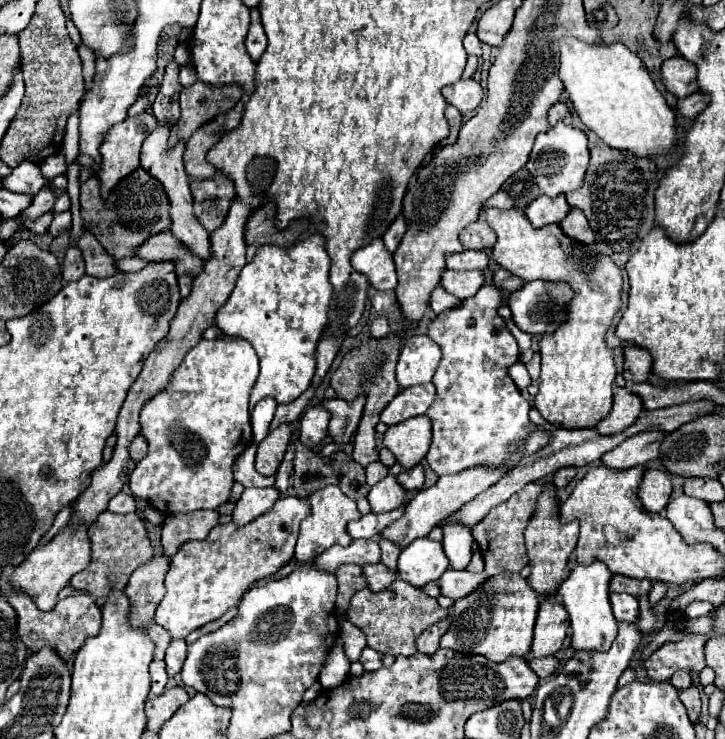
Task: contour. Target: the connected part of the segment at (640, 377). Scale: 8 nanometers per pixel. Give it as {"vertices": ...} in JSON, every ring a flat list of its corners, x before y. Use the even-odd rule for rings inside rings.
{"vertices":[[623,344,625,350,625,366,623,366,623,378,627,382,645,382,651,374,651,354,645,348,639,348,635,344]]}

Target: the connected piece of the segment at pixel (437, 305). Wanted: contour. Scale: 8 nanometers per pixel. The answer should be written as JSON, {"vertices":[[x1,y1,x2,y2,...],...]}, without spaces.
{"vertices":[[437,286,435,292,433,292,433,296,431,296,431,310,435,314,439,314,443,310,449,310,453,306,459,306,459,304,461,304,461,300,455,298,455,296,451,296,449,292,445,292,441,286]]}

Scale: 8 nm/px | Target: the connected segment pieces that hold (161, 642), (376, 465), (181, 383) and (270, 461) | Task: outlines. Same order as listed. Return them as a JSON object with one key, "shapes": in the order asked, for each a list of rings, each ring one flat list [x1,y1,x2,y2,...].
{"shapes":[[[155,624,151,630,149,630,149,636,151,636,151,640,155,642,155,654,153,654,153,658,155,660,163,660,163,656,165,656,165,650,167,650,167,646,169,646,169,642,171,642,171,636,163,630,163,626,159,626,159,624]],[[373,462,373,464,369,464,367,468,367,484,369,486,375,486,379,480,383,480,385,476,387,476,387,466,383,466,381,462]],[[201,340,187,352,179,368,173,372,165,390,155,394,141,408,141,436,149,444,147,456,129,476,133,496,147,500,165,516,187,514,195,510,215,510,229,500,233,486,233,462,253,444,249,422,249,394,259,374,259,360,253,346,243,340]],[[281,424,273,432,269,432,257,448,255,470,263,476,273,476,285,456,289,440,291,440,291,428,287,424]]]}

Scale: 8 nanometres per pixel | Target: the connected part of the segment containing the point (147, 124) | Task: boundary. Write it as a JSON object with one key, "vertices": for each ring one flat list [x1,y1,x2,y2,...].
{"vertices":[[143,112,135,118,125,118,125,122,115,124,115,128,111,128,103,140,103,144,99,146,99,154,101,154,101,166,95,172,95,176,99,178,101,184,101,196,107,198,107,194,111,194,111,190,133,170,139,168,139,154,141,154,141,144,147,138,149,130,157,126,157,120,153,114]]}

